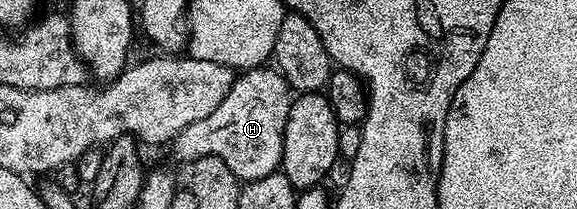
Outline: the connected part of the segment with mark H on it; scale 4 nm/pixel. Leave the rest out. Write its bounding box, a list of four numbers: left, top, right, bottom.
[171,65,291,181]

